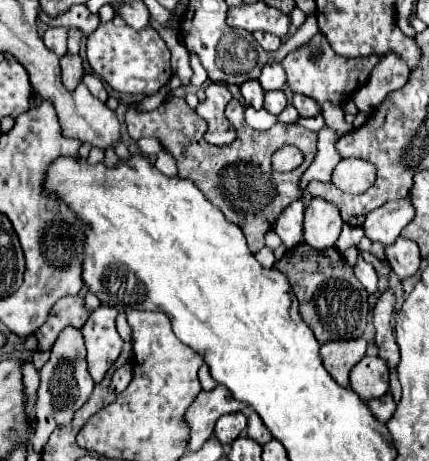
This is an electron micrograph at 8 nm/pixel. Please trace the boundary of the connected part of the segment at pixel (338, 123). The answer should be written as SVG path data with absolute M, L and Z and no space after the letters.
M325 102L322 106L322 115L327 123L327 126L333 129L339 137L351 133L353 129L352 124L348 124L344 120L344 111L340 103Z

